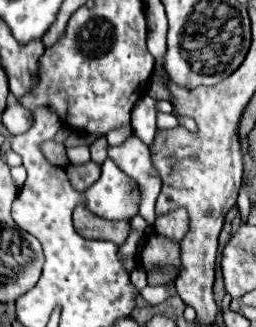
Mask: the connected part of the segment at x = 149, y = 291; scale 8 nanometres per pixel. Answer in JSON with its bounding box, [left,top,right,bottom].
[141,286,171,304]

